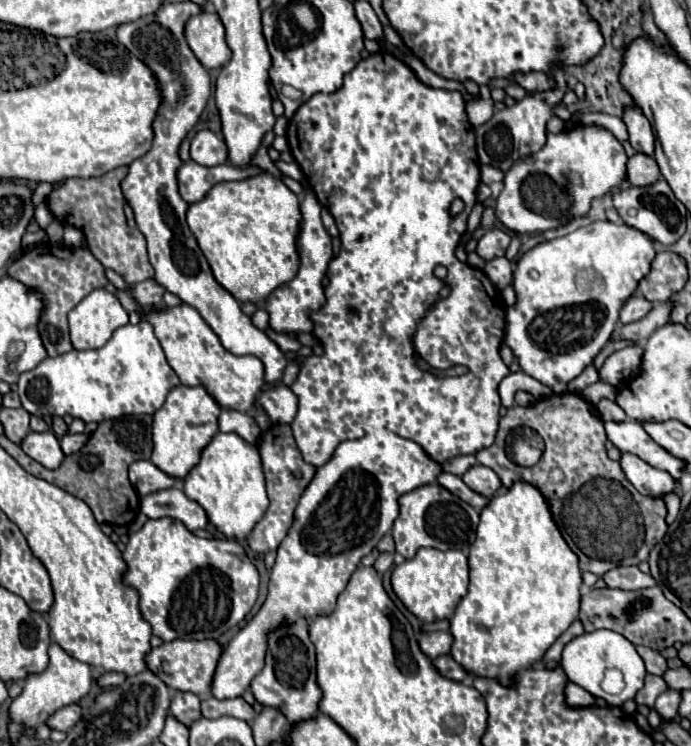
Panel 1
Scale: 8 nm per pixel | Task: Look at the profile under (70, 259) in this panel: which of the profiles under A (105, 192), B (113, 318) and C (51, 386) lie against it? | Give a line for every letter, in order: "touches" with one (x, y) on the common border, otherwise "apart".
A: touches (95, 257)
B: touches (72, 308)
C: touches (60, 354)

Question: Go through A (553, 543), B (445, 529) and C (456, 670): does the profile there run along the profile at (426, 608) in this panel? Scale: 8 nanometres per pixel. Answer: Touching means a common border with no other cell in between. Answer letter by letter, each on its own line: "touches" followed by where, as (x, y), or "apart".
A: touches (467, 587)
B: touches (438, 550)
C: apart

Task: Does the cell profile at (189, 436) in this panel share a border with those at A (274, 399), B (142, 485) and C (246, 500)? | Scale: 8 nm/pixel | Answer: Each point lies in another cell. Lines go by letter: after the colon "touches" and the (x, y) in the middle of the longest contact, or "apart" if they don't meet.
A: apart
B: touches (162, 471)
C: touches (200, 457)

